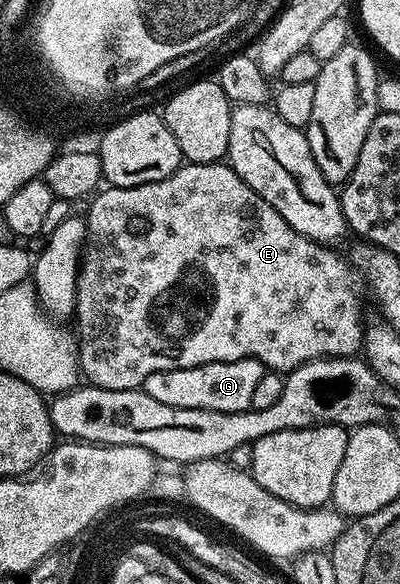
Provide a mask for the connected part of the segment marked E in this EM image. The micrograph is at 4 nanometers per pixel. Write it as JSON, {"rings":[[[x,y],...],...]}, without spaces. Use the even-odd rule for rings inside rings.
{"rings":[[[224,161],[183,164],[169,178],[151,184],[139,184],[131,188],[109,186],[102,189],[89,204],[89,214],[85,218],[85,247],[78,267],[76,308],[73,313],[74,319],[77,318],[75,334],[80,373],[88,385],[108,390],[135,390],[144,387],[147,376],[160,370],[195,368],[212,362],[244,358],[257,358],[273,372],[288,372],[299,368],[304,362],[310,362],[312,358],[348,358],[361,350],[361,302],[357,299],[353,274],[348,264],[333,251],[336,249],[312,242],[307,236],[295,232],[295,228],[291,228],[287,220],[249,188]]]}

